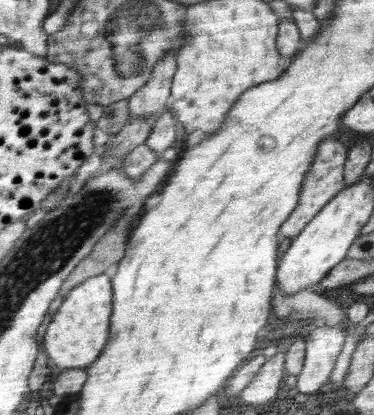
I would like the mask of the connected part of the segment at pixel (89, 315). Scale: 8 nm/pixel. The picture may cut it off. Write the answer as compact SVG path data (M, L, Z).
M101 275L85 280L69 292L52 316L44 335L45 352L50 366L65 369L93 364L102 354L110 338L112 313L111 278Z

